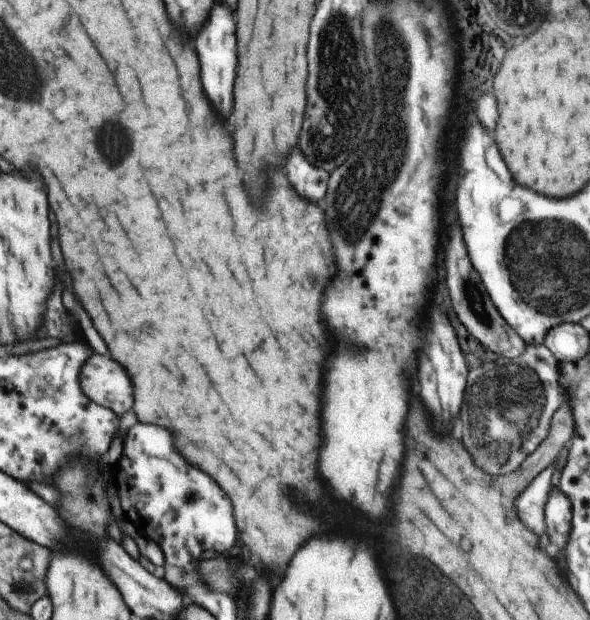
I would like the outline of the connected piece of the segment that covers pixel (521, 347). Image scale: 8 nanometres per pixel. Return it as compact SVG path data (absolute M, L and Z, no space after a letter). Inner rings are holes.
M453 226L453 230L449 232L449 244L445 250L445 272L447 272L447 280L445 284L449 286L451 292L451 302L453 308L461 320L461 324L479 340L483 346L489 346L494 349L497 354L501 354L506 359L514 359L521 356L526 351L526 342L507 324L507 321L499 314L495 305L490 299L489 293L476 270L473 270L467 252L465 252L465 244L461 240L461 230L459 226Z

